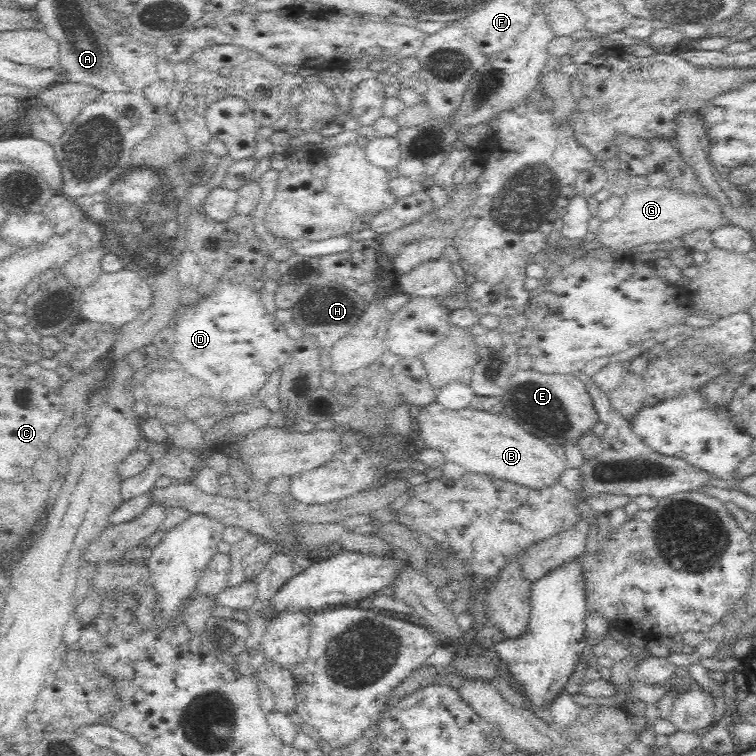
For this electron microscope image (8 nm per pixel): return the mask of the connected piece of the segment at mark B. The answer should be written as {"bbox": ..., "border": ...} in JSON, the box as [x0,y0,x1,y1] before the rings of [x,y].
{"bbox":[414,402,569,491],"border":[[[432,402],[422,408],[420,415],[415,419],[414,427],[418,428],[420,436],[428,448],[439,450],[444,454],[446,462],[456,462],[466,473],[483,475],[496,481],[500,480],[540,491],[560,484],[563,474],[569,469],[565,447],[538,440],[537,436],[524,432],[516,422],[512,422],[510,418],[506,418],[502,414],[494,416],[494,414],[482,410],[476,412],[472,408],[448,410],[440,403]]]}

